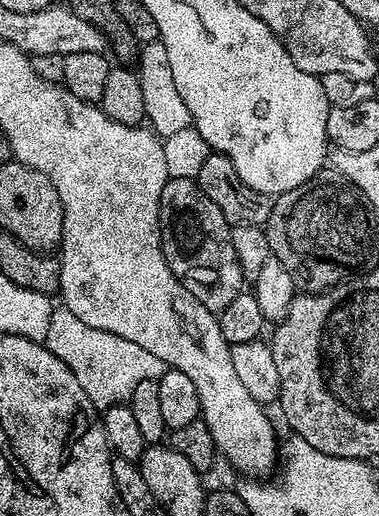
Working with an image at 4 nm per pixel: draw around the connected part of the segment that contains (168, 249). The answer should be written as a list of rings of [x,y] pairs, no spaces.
[[[169,178],[160,200],[166,204],[162,210],[164,255],[174,276],[208,310],[224,310],[246,286],[238,256],[234,256],[232,227],[193,179]]]

